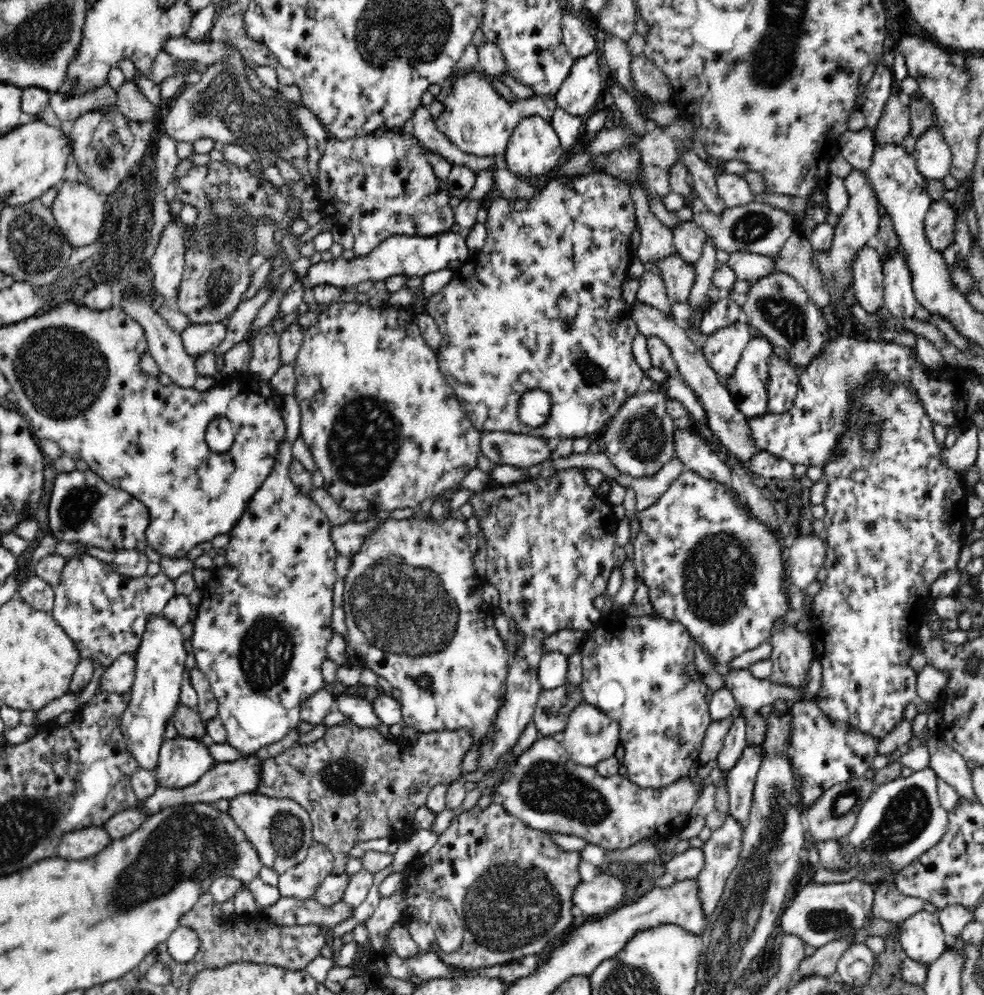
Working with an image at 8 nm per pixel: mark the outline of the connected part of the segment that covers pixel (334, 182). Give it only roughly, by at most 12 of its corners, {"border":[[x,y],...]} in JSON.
{"border":[[409,125],[324,143],[321,211],[356,257],[455,222]]}

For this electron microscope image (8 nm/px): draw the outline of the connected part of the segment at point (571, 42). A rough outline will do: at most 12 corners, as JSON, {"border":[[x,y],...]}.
{"border":[[562,15],[563,43],[574,58],[597,50],[590,26]]}

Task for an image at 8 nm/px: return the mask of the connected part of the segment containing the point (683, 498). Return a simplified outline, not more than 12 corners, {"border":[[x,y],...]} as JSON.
{"border":[[689,469],[640,512],[656,615],[718,665],[791,610],[780,527]]}

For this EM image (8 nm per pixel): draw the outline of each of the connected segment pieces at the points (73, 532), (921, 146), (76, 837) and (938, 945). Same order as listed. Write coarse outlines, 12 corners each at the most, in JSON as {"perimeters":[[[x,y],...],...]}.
{"perimeters":[[[98,473],[55,476],[57,542],[149,546],[148,507]],[[928,128],[911,154],[926,179],[950,174],[952,155],[944,136]],[[102,827],[63,834],[58,859],[86,859],[112,838]],[[938,915],[903,920],[898,941],[906,956],[930,966],[946,951]]]}

